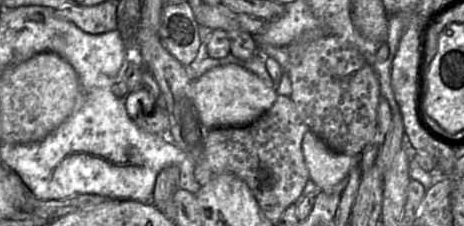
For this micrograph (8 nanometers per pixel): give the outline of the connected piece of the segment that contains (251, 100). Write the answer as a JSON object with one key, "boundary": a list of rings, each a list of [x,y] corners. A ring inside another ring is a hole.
{"boundary":[[[237,64],[211,68],[192,84],[197,113],[208,128],[241,127],[258,119],[275,102],[276,87],[267,86],[257,75]]]}

